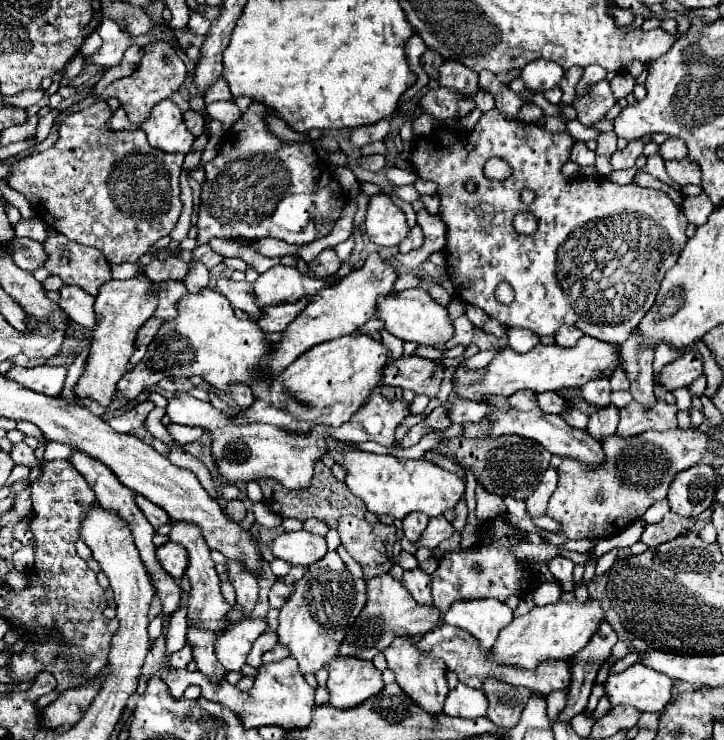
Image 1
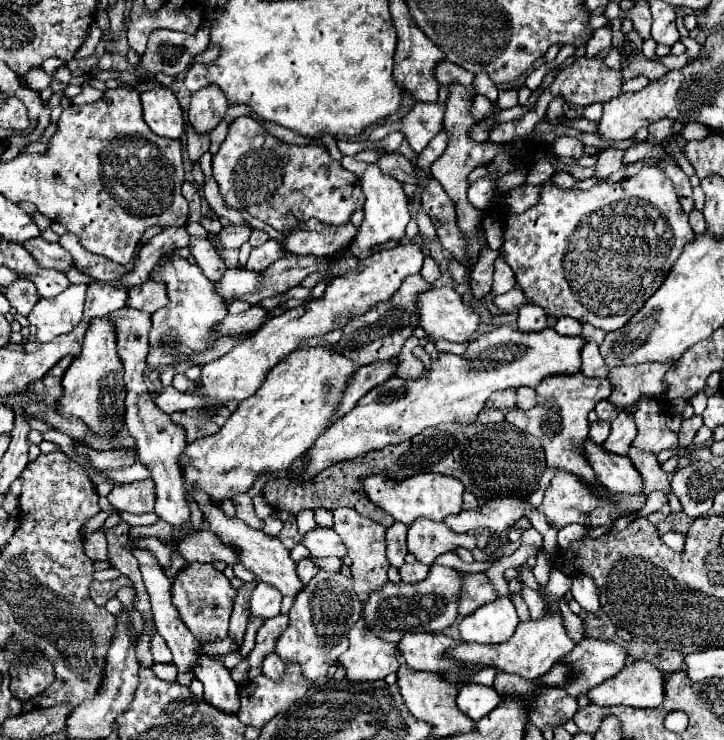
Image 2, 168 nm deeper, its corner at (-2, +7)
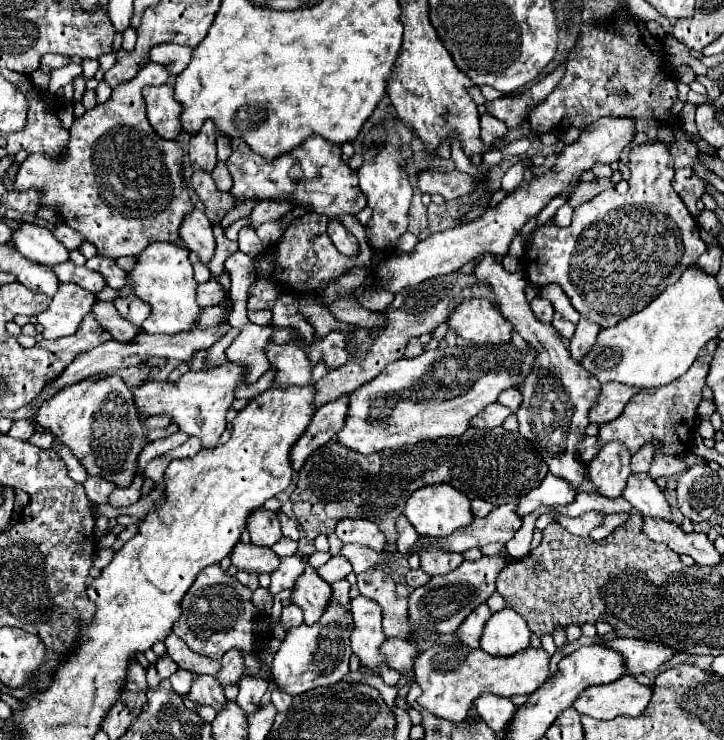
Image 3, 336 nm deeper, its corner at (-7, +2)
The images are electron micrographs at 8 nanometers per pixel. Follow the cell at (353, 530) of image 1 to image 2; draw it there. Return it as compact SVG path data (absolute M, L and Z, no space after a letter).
M336 508L334 510L334 530L338 532L338 536L344 540L346 548L348 548L348 556L352 560L350 570L352 570L352 578L354 578L352 590L358 596L358 600L364 604L368 600L370 592L388 584L390 562L386 560L386 528L370 518L360 516L352 508Z

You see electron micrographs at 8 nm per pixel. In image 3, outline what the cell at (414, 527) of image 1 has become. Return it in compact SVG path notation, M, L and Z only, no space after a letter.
M419 549L421 569L429 575L445 575L461 565L461 553L443 553L443 549Z

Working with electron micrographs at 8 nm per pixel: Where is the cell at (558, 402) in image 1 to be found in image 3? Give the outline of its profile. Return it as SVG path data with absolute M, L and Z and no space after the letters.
M507 389L507 391L503 391L499 395L499 403L509 407L515 413L519 409L519 405L521 405L521 393L517 389Z

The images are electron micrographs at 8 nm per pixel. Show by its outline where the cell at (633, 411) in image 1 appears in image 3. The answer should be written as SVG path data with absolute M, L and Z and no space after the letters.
M609 441L599 455L589 463L589 477L597 491L605 497L619 497L627 477L631 475L631 453L619 445L619 441Z

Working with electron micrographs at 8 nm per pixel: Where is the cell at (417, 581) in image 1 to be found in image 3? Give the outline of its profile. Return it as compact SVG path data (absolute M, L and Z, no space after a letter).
M415 569L415 571L409 571L409 573L405 575L405 579L407 579L407 585L409 585L409 587L421 587L421 585L425 585L425 583L431 579L431 575L427 575L427 573L421 571L421 569Z

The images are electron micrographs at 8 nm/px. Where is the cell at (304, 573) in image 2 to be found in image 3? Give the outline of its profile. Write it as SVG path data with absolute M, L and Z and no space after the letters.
M331 557L325 565L321 565L321 567L317 569L319 577L323 577L323 581L327 581L327 583L345 579L351 571L353 571L353 569L351 569L351 563L349 563L345 557Z

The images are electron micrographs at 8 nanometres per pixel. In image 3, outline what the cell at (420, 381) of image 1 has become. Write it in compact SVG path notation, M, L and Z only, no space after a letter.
M343 395L335 401L329 401L327 405L321 405L313 417L313 421L307 427L307 433L293 445L291 449L291 461L293 469L299 471L305 459L325 443L337 437L339 429L345 425L347 417L347 405L349 405L349 395Z

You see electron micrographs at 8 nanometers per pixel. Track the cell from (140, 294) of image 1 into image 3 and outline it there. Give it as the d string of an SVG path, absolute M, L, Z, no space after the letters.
M101 373L61 389L41 405L37 423L67 445L85 465L89 475L101 475L117 487L129 485L137 475L137 455L147 441L133 393L119 375Z

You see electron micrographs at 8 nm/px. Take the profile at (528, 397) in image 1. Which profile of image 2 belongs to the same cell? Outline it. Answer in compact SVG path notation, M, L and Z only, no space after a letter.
M502 390L502 392L496 392L494 396L490 396L486 400L486 406L484 408L498 408L498 410L512 410L514 408L514 392L516 390Z

